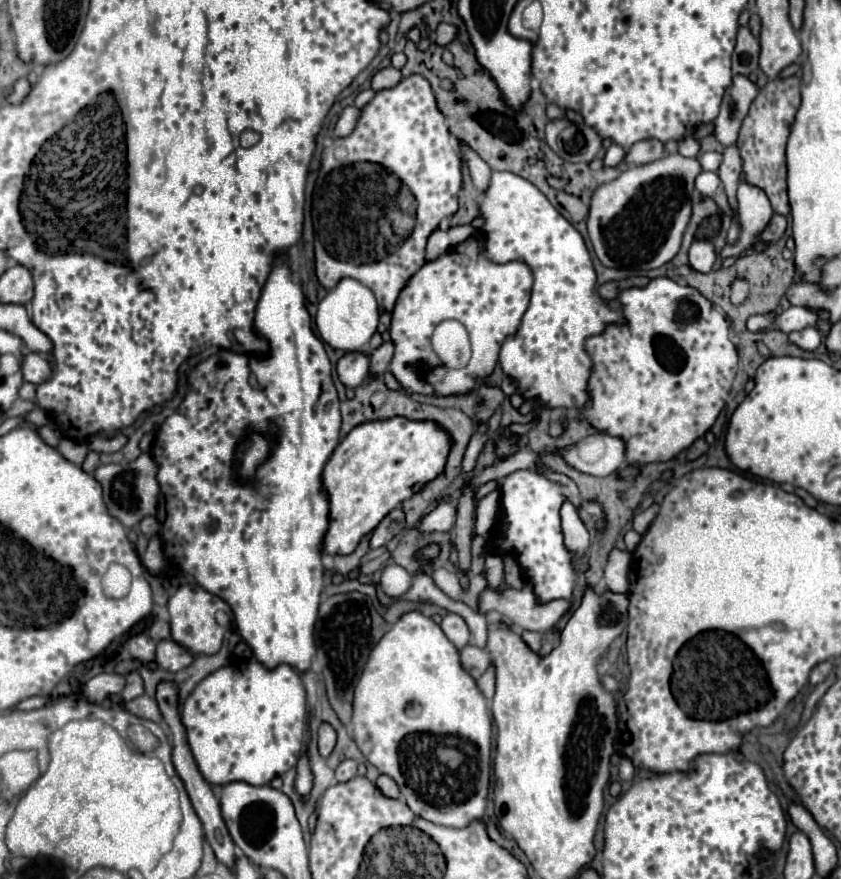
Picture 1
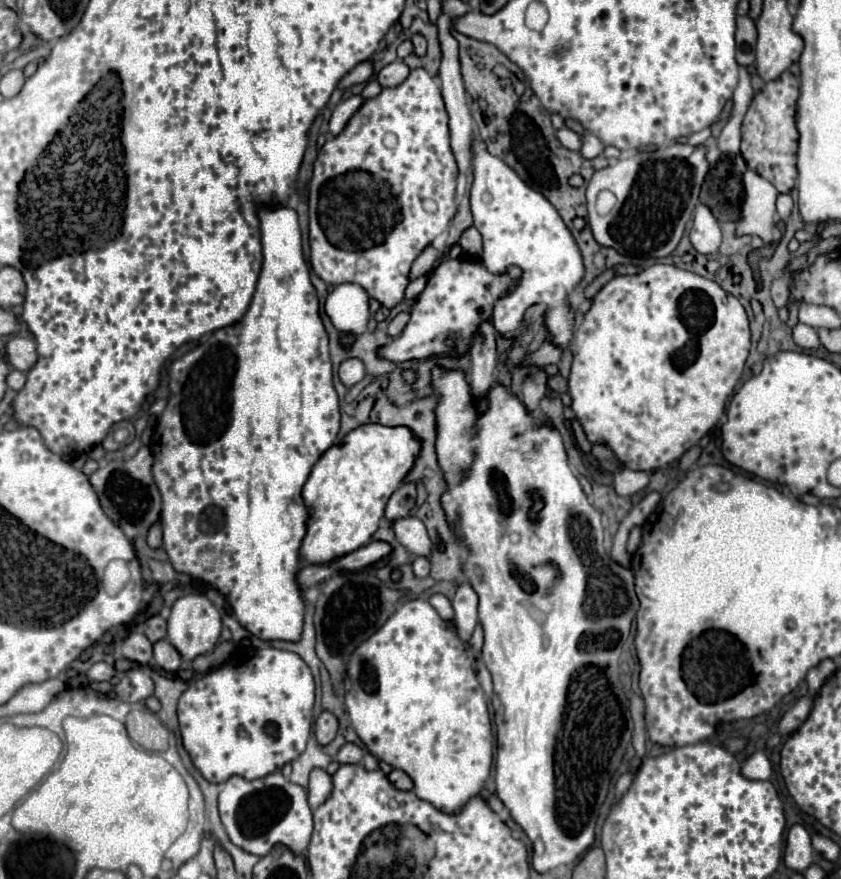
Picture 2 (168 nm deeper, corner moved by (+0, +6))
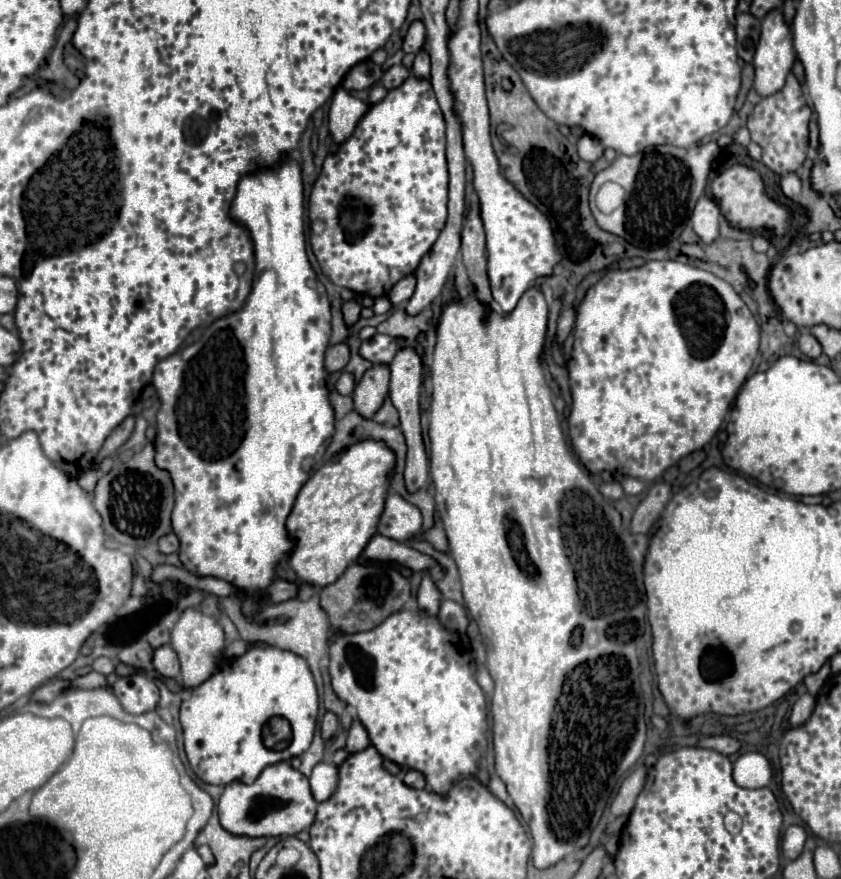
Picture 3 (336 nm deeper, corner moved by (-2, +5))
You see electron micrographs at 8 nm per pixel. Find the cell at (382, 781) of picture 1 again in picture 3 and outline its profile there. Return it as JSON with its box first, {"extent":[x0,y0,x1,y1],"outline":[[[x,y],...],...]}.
{"extent":[404,770,426,790],"outline":[[[408,770],[408,772],[406,772],[406,776],[404,776],[404,784],[410,786],[410,788],[418,788],[418,790],[426,786],[424,776],[422,776],[420,772],[416,772],[416,770]]]}

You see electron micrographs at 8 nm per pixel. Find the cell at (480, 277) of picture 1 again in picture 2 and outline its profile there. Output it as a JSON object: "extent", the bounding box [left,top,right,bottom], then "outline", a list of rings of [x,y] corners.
{"extent":[376,255,520,363],"outline":[[[460,255],[458,259],[442,261],[440,267],[430,277],[426,289],[418,297],[418,303],[410,309],[412,317],[400,337],[390,343],[378,347],[376,355],[380,359],[392,363],[404,363],[408,359],[424,359],[432,355],[450,355],[450,349],[444,345],[448,333],[458,331],[464,335],[464,341],[470,343],[470,335],[478,329],[478,325],[492,317],[492,305],[500,295],[510,291],[520,279],[520,269],[510,267],[504,275],[488,273],[486,267],[468,255]]]}

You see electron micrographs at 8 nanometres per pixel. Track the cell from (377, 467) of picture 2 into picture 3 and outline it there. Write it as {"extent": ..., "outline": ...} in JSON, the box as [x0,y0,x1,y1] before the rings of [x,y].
{"extent":[286,440,396,586],"outline":[[[360,440],[326,462],[298,492],[286,528],[298,542],[288,556],[296,576],[316,586],[328,586],[352,564],[376,534],[382,516],[396,454],[382,440]]]}

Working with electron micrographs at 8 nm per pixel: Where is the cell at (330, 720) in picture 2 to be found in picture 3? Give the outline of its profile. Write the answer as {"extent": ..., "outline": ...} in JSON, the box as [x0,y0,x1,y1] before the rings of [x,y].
{"extent":[322,712,338,740],"outline":[[[326,712],[324,720],[322,720],[322,738],[330,740],[332,736],[336,736],[336,732],[338,732],[338,718],[336,718],[336,714]]]}

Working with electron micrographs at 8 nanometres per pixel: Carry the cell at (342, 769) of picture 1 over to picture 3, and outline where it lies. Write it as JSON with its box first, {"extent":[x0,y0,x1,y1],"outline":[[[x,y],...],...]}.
{"extent":[346,720,370,754],"outline":[[[354,720],[352,722],[352,728],[348,730],[348,742],[346,742],[346,752],[348,754],[356,754],[356,752],[362,752],[370,746],[370,740],[368,740],[368,734],[364,730],[364,726]]]}

